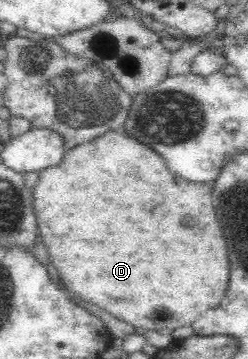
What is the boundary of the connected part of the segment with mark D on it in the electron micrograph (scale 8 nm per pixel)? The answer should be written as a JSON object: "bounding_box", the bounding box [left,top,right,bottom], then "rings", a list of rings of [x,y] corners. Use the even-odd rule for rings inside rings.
{"bounding_box":[32,131,229,332],"rings":[[[109,131],[98,136],[91,142],[66,149],[63,160],[57,166],[50,166],[38,172],[39,179],[32,188],[32,199],[34,212],[41,230],[41,240],[45,242],[51,262],[59,271],[59,277],[67,286],[67,290],[75,294],[77,298],[97,305],[102,311],[107,312],[120,321],[131,324],[133,327],[140,327],[145,330],[158,330],[171,332],[179,326],[192,326],[195,320],[205,310],[217,308],[219,302],[225,296],[225,286],[229,282],[229,262],[227,262],[227,244],[221,232],[221,226],[217,220],[213,220],[213,200],[211,200],[211,188],[187,182],[173,176],[161,156],[157,156],[151,148],[145,148],[139,144],[137,139],[127,136],[124,132]],[[131,208],[139,208],[139,220],[119,220],[119,218],[131,218]]]}

